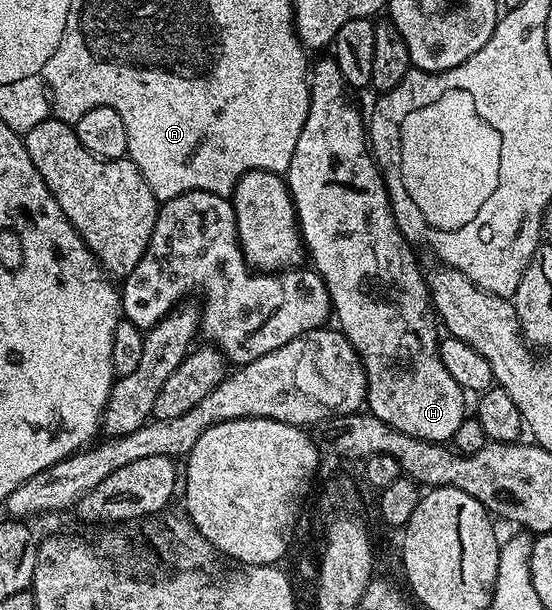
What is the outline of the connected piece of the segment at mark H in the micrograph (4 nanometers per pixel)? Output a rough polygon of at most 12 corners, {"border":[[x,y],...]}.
{"border":[[311,65],[286,173],[367,411],[448,442],[465,389],[365,113]]}

